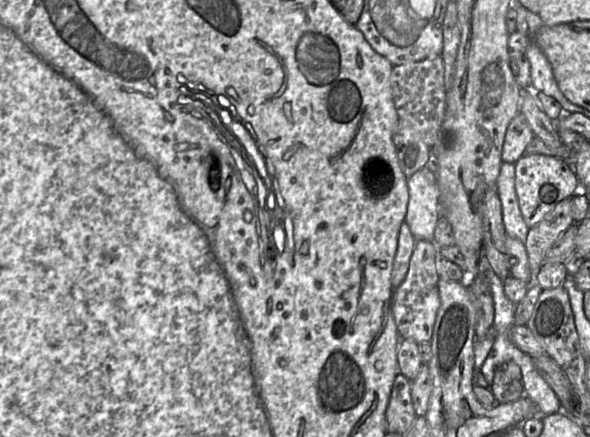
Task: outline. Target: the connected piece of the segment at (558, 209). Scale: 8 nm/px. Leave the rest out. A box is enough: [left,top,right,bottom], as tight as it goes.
[524,198,572,279]

